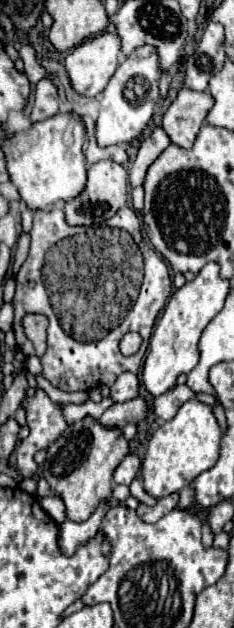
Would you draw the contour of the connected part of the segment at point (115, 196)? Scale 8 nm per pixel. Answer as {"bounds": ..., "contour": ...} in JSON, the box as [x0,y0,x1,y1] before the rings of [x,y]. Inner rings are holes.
{"bounds":[65,160,128,226],"contour":[[[103,160],[93,164],[87,170],[87,186],[85,190],[65,204],[65,218],[71,226],[91,226],[109,220],[119,208],[125,206],[128,195],[128,172],[117,162]]]}

